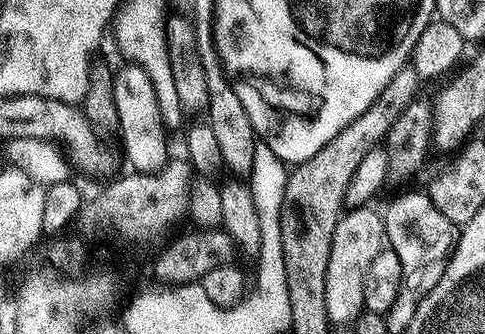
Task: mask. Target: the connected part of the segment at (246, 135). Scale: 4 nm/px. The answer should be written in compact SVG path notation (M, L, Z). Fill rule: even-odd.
M204 23L202 29L197 32L198 54L201 56L202 67L205 69L205 78L208 81L210 104L207 106L205 114L207 123L218 141L224 167L237 178L248 177L252 170L253 148L257 141L255 129L249 116L245 113L244 105L241 104L240 97L237 96L232 81L225 74L223 66L220 64L219 54L215 48L214 25Z

